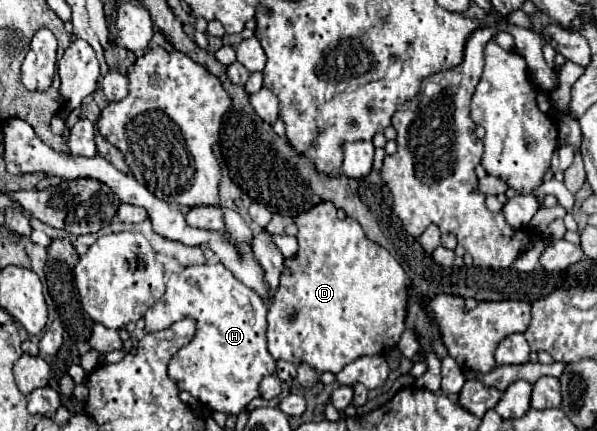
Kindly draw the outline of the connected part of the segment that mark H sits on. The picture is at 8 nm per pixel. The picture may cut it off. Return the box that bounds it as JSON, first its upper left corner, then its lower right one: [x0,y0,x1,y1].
[144,261,276,415]

